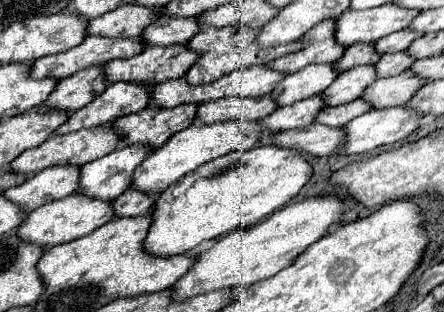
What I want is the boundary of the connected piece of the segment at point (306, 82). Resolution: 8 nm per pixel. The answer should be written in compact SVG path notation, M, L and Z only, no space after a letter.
M313 64L295 74L287 74L271 92L271 98L277 106L289 106L303 98L321 94L333 80L337 72L331 64Z

